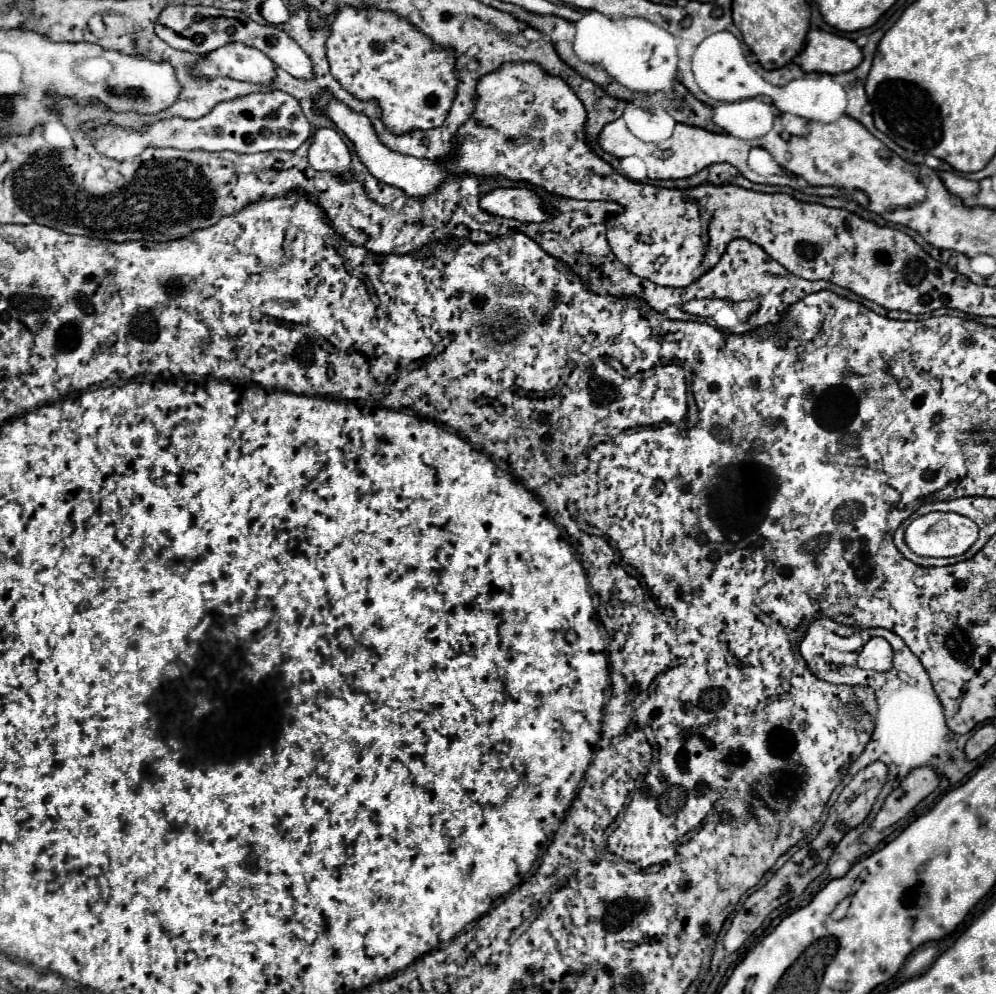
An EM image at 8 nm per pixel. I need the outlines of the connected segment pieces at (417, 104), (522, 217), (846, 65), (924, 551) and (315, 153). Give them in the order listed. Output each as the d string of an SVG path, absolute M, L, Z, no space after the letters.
M342 6L336 20L332 22L332 36L328 38L328 60L332 74L342 82L342 86L360 100L376 98L382 108L382 122L396 134L404 134L412 128L430 130L442 126L448 116L450 104L456 96L456 74L454 74L454 52L448 48L438 48L428 36L418 32L408 20L378 10L354 10Z
M498 188L480 198L480 208L520 222L542 222L548 214L542 214L540 198L526 188Z
M810 30L806 46L798 54L798 64L804 72L842 74L854 70L860 62L862 50L854 40L824 30Z
M930 512L916 518L906 528L906 544L918 556L962 556L978 538L978 526L974 520L952 512Z
M320 128L314 132L308 160L310 166L318 172L330 172L338 178L350 178L352 154L340 134L332 128Z

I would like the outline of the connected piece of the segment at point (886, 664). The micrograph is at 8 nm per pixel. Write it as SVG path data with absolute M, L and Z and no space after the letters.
M870 638L864 644L864 648L860 650L858 666L864 668L864 670L884 672L884 670L892 670L892 658L894 658L894 650L892 650L888 640Z

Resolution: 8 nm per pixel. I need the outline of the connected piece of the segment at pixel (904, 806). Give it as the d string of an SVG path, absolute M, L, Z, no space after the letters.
M924 766L924 768L912 770L902 780L902 784L890 792L882 810L874 818L872 828L884 830L892 824L896 824L898 820L902 820L920 800L924 800L938 786L938 782L940 782L940 778L934 774L932 768Z

